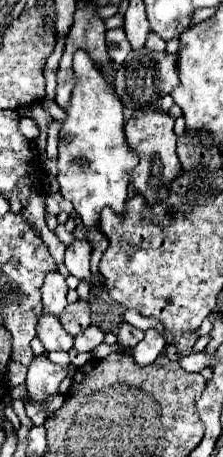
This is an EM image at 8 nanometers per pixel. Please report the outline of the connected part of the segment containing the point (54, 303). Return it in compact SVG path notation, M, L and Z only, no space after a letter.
M51 272L47 274L43 288L41 288L41 298L43 298L43 314L53 314L59 316L63 312L63 308L67 306L67 284L65 284L65 276L61 276L59 272Z

